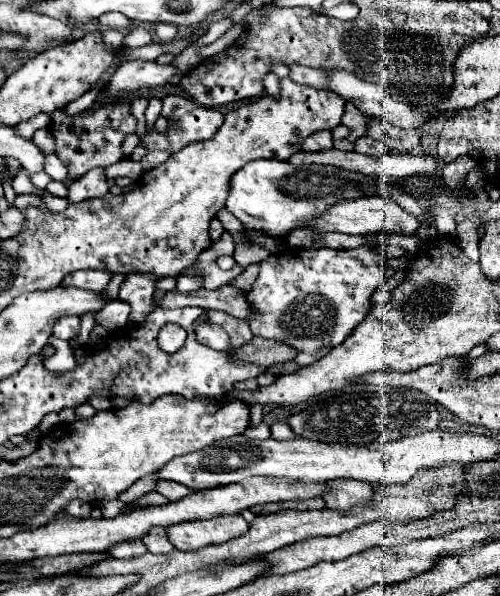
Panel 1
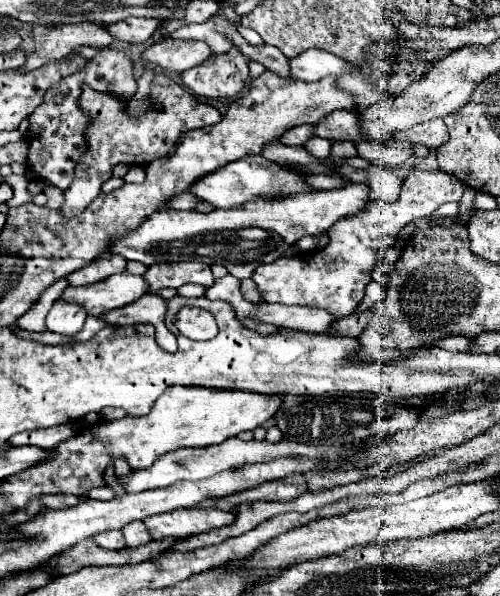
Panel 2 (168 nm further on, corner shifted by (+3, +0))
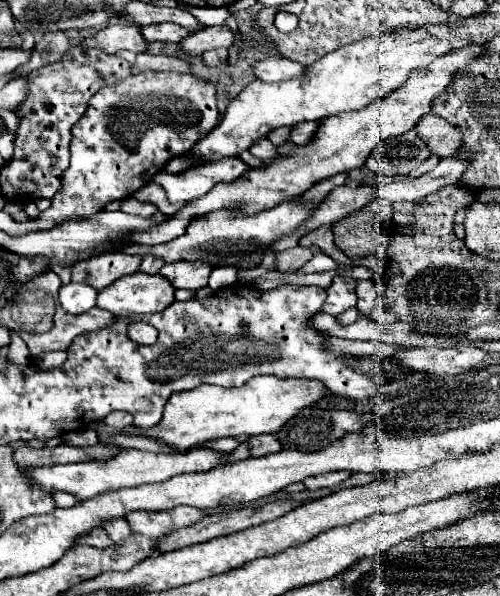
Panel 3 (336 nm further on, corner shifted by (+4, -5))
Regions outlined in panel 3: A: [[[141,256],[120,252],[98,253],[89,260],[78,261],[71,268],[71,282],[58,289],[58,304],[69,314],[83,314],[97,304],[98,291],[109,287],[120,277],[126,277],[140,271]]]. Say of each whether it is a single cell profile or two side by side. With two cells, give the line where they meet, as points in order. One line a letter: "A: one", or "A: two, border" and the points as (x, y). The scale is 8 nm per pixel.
A: two, border (71, 282), (86, 282), (98, 290)

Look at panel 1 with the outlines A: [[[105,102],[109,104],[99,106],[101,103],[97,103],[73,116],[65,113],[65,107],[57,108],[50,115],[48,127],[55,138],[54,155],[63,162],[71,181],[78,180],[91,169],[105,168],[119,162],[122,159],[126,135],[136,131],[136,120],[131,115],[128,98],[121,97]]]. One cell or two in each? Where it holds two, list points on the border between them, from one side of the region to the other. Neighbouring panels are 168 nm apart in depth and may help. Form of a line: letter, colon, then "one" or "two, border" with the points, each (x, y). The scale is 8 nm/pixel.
A: one

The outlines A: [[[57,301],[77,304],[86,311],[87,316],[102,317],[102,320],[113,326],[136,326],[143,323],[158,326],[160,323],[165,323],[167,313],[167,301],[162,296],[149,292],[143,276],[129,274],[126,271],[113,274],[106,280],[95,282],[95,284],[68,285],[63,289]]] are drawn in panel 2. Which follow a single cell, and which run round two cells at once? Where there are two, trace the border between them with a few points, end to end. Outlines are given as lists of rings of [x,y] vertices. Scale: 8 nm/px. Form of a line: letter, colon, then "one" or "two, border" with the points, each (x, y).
A: two, border (148, 292), (132, 302), (107, 311), (100, 316)

